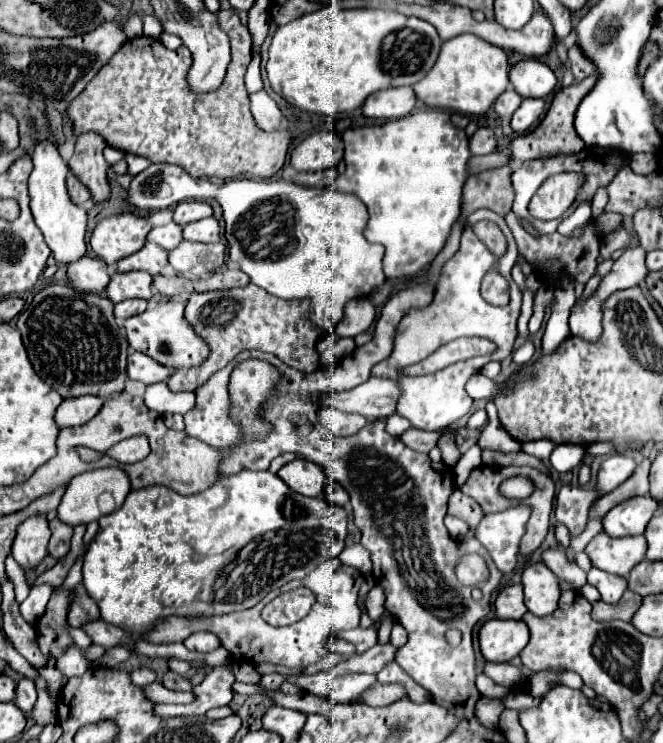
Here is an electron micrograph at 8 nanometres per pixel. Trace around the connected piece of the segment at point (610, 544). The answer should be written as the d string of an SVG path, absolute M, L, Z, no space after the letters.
M601 532L585 546L585 554L589 556L595 568L617 576L629 576L631 568L645 560L645 552L645 536L611 538L605 532Z

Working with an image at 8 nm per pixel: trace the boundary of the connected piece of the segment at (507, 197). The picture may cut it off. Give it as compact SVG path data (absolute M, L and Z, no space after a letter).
M501 166L471 176L463 188L461 214L467 218L471 212L479 208L489 208L499 216L511 212L511 204L515 198L511 174L511 166Z

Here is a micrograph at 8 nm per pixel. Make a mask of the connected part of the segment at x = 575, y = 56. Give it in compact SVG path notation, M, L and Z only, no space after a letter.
M579 44L571 46L569 48L569 66L573 70L573 76L575 76L575 82L591 76L595 72L595 64L581 52Z

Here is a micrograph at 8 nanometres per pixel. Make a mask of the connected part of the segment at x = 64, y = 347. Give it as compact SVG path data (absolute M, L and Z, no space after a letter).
M45 286L19 314L17 328L35 372L63 398L79 398L87 394L105 398L123 392L129 344L125 332L115 322L113 304L105 296L75 292L69 286Z

